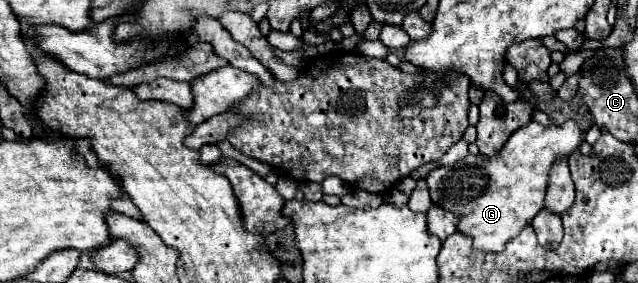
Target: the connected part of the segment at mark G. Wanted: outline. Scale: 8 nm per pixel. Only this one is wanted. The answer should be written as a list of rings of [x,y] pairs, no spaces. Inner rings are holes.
[[[566,120],[560,126],[542,126],[538,122],[530,122],[528,126],[516,130],[502,146],[502,150],[492,158],[484,160],[482,154],[476,156],[468,154],[464,160],[458,160],[452,166],[440,166],[432,170],[426,178],[432,202],[438,202],[444,210],[452,210],[462,216],[458,222],[458,230],[472,236],[474,246],[478,250],[502,252],[506,242],[512,240],[526,224],[530,224],[532,218],[544,208],[550,168],[556,164],[558,158],[566,158],[572,152],[576,152],[580,144],[582,144],[582,130],[574,120]]]

